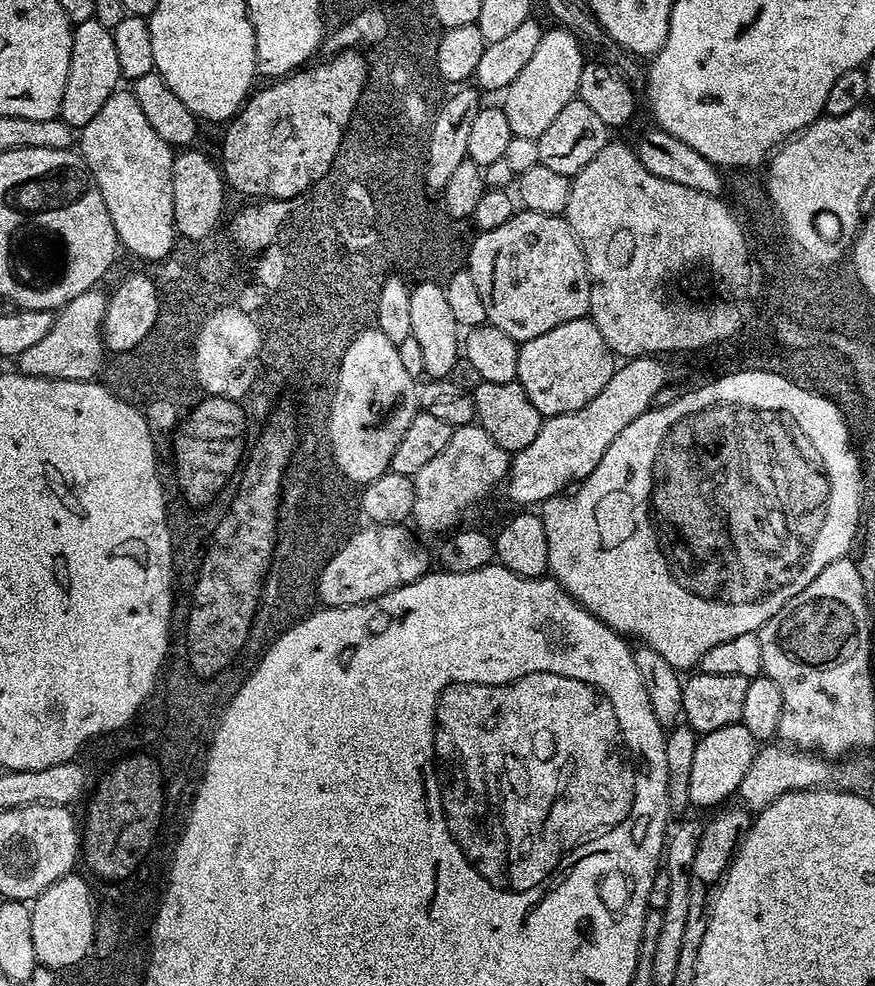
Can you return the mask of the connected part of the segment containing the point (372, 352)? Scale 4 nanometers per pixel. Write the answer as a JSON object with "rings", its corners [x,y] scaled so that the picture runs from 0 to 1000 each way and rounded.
{"rings":[[[417,332],[398,347],[386,379],[384,399],[379,402],[379,409],[373,418],[375,449],[379,455],[383,478],[392,481],[394,486],[407,493],[427,489],[427,485],[447,476],[450,456],[455,456],[455,448],[459,448],[459,440],[464,440],[477,417],[478,389],[459,372],[459,363],[455,363],[455,350],[446,347],[446,343],[441,343],[434,333]]]}

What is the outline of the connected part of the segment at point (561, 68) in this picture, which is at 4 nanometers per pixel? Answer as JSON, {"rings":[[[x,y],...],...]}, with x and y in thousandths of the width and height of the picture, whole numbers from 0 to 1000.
{"rings":[[[631,26],[630,29],[627,27],[615,43],[615,51],[610,51],[606,63],[601,63],[601,67],[597,67],[597,71],[592,71],[592,79],[587,79],[587,83],[583,83],[583,87],[576,90],[574,94],[574,100],[576,100],[574,109],[578,116],[578,124],[583,124],[585,136],[592,140],[616,142],[624,132],[624,128],[629,128],[629,124],[633,124],[633,120],[638,120],[642,108],[647,108],[653,101],[659,100],[661,79],[665,79],[669,64],[667,50],[664,49],[663,44],[645,28]]]}

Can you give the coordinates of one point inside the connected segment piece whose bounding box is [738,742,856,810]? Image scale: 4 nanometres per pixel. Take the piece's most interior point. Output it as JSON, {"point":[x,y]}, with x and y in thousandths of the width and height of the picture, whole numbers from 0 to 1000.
{"point":[888,780]}

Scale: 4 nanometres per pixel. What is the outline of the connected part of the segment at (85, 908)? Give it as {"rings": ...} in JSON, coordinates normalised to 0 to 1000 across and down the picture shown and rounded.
{"rings":[[[79,886],[66,890],[48,907],[35,914],[37,930],[34,947],[39,947],[39,968],[42,979],[53,982],[71,982],[82,979],[82,974],[101,961],[101,949],[105,949],[105,924],[101,908],[105,902],[95,887]]]}

